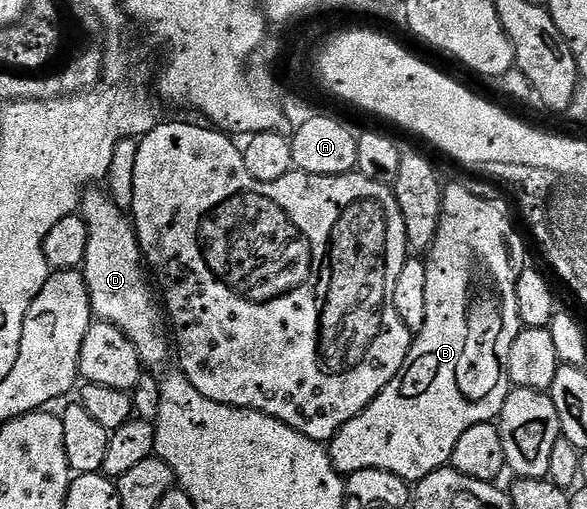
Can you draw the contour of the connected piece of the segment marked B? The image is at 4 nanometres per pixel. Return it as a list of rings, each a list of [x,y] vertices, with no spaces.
[[[446,185],[441,195],[439,228],[435,232],[432,246],[427,251],[424,264],[427,270],[427,320],[423,320],[423,328],[413,339],[413,346],[409,349],[404,368],[394,376],[391,384],[387,384],[387,388],[383,388],[383,392],[379,392],[379,396],[375,396],[375,400],[371,400],[371,404],[367,404],[367,408],[363,408],[363,412],[359,412],[359,416],[347,420],[347,424],[343,424],[343,428],[339,428],[334,438],[327,444],[333,467],[342,476],[348,476],[367,468],[379,468],[383,472],[391,472],[399,476],[410,484],[419,483],[431,472],[448,467],[452,463],[455,444],[459,444],[459,436],[463,436],[467,428],[475,428],[475,424],[500,419],[501,409],[511,389],[507,372],[507,356],[511,356],[511,344],[515,344],[515,336],[519,336],[519,332],[523,329],[519,320],[519,300],[515,300],[515,284],[519,284],[521,271],[527,266],[525,242],[521,239],[520,232],[513,227],[508,212],[499,203],[488,202],[487,199],[472,194],[465,186]]]

